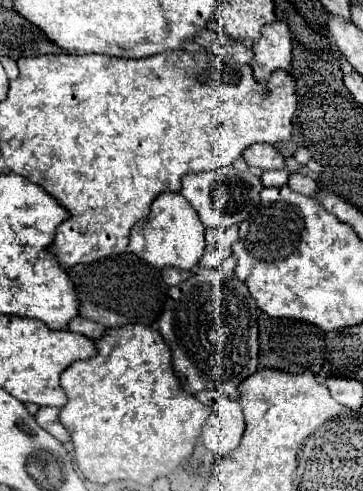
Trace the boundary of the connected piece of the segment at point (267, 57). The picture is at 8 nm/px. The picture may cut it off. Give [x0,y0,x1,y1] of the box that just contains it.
[253,20,291,86]

